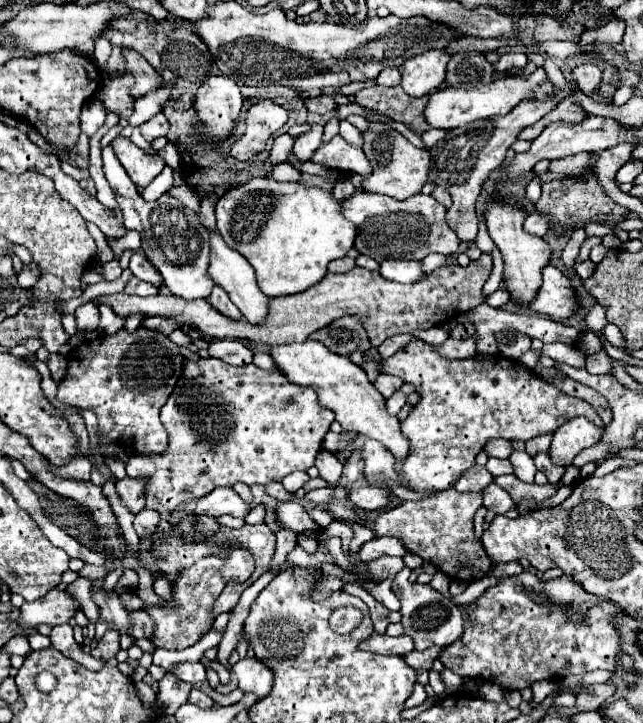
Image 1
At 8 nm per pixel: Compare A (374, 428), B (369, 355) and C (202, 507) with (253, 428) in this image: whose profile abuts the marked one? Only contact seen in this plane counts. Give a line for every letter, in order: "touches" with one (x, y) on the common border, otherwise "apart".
A: touches (308, 387)
B: apart
C: touches (197, 499)

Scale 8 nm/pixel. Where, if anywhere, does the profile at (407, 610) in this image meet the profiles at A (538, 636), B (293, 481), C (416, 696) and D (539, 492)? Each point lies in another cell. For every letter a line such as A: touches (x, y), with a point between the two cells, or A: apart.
A: touches (462, 632)
B: apart
C: apart
D: apart

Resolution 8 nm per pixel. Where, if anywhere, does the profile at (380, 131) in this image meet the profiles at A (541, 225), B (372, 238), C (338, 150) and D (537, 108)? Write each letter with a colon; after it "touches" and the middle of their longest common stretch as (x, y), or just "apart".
A: apart
B: touches (389, 195)
C: touches (368, 161)
D: touches (429, 165)

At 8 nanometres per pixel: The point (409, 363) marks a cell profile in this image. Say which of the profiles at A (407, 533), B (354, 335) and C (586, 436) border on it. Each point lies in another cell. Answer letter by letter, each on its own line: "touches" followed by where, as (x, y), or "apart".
A: touches (441, 490)
B: apart
C: touches (575, 417)

